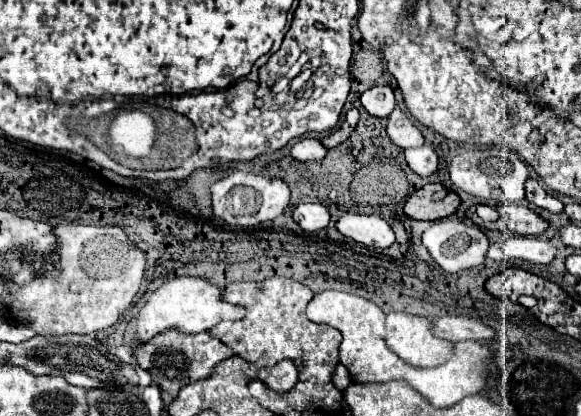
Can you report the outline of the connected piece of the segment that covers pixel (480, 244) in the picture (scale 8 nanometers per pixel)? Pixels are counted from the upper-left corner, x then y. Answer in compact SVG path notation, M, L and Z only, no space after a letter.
M440 219L434 221L422 235L422 243L424 247L430 251L430 255L434 257L434 261L448 273L458 273L464 269L472 269L484 263L486 259L486 251L488 251L488 237L484 235L484 231L478 225L466 225L458 219Z

